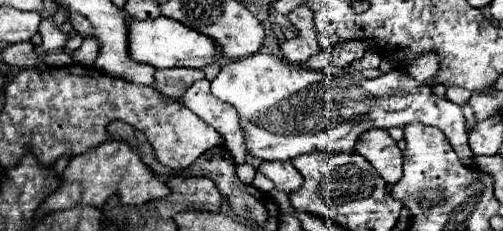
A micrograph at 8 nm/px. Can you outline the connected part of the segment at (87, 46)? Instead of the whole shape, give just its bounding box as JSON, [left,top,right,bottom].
[71,35,101,67]

